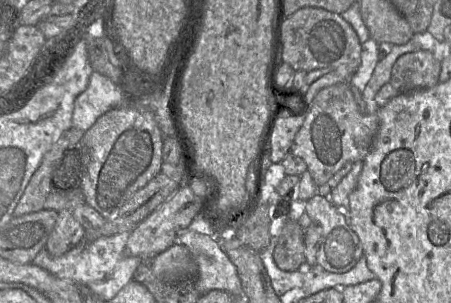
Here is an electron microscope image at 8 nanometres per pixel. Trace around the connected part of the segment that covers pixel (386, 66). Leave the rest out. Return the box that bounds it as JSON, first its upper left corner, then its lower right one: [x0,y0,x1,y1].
[362,38,418,114]

